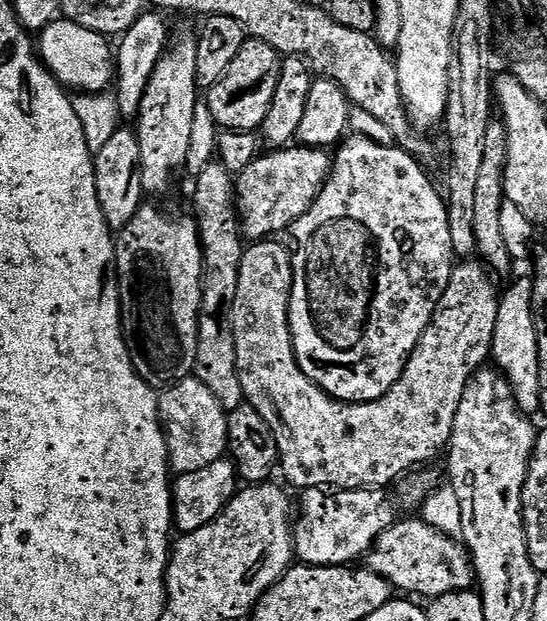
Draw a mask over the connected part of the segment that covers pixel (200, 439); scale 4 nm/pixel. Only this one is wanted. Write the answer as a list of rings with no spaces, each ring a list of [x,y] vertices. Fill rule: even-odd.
[[[193,375],[159,393],[159,415],[165,422],[167,456],[176,474],[201,471],[201,467],[209,467],[209,463],[224,460],[229,449],[227,414],[217,395]]]

